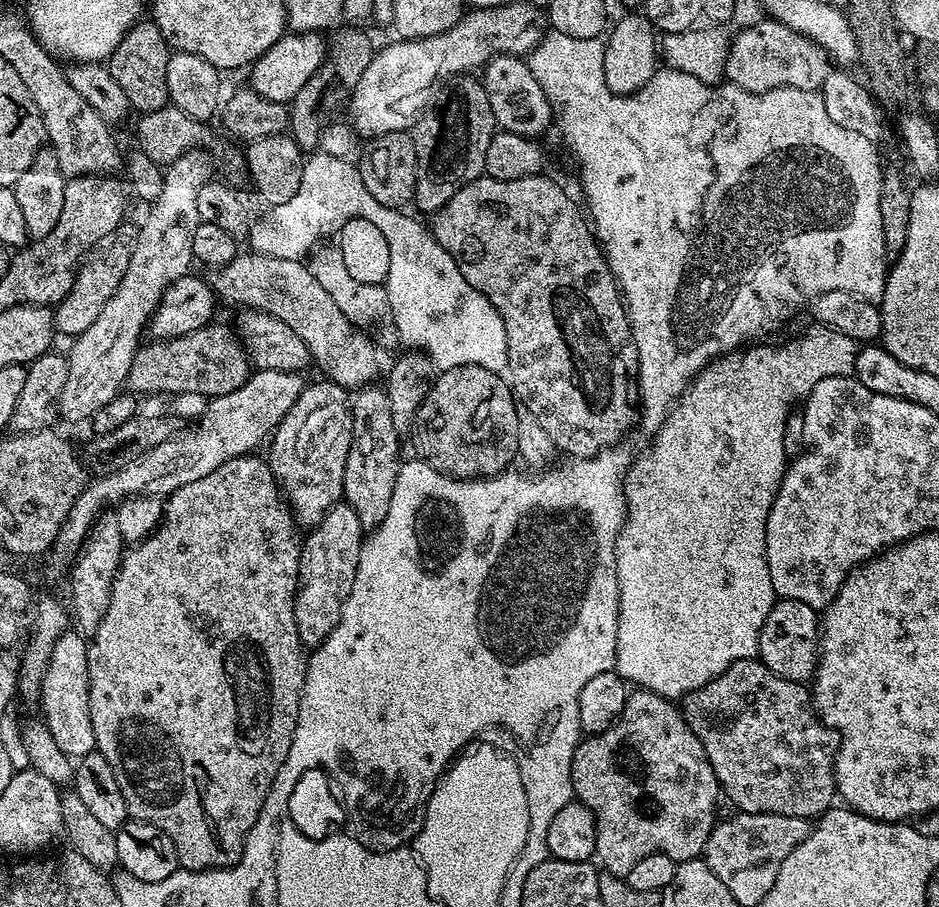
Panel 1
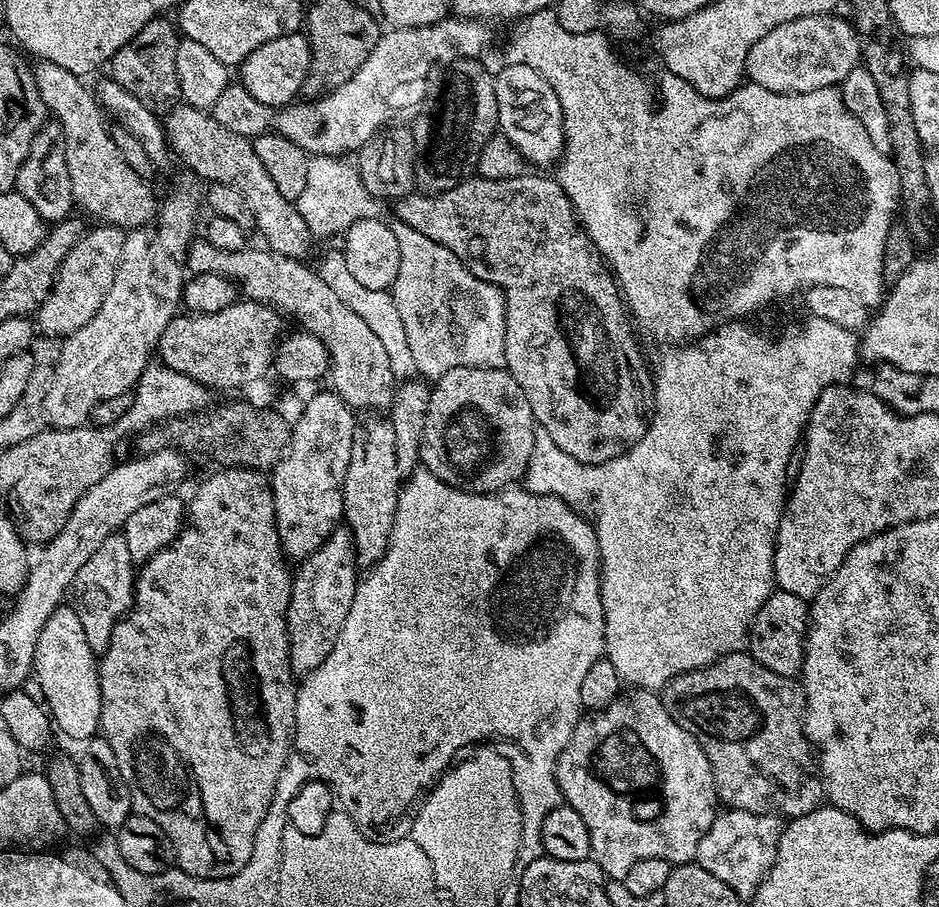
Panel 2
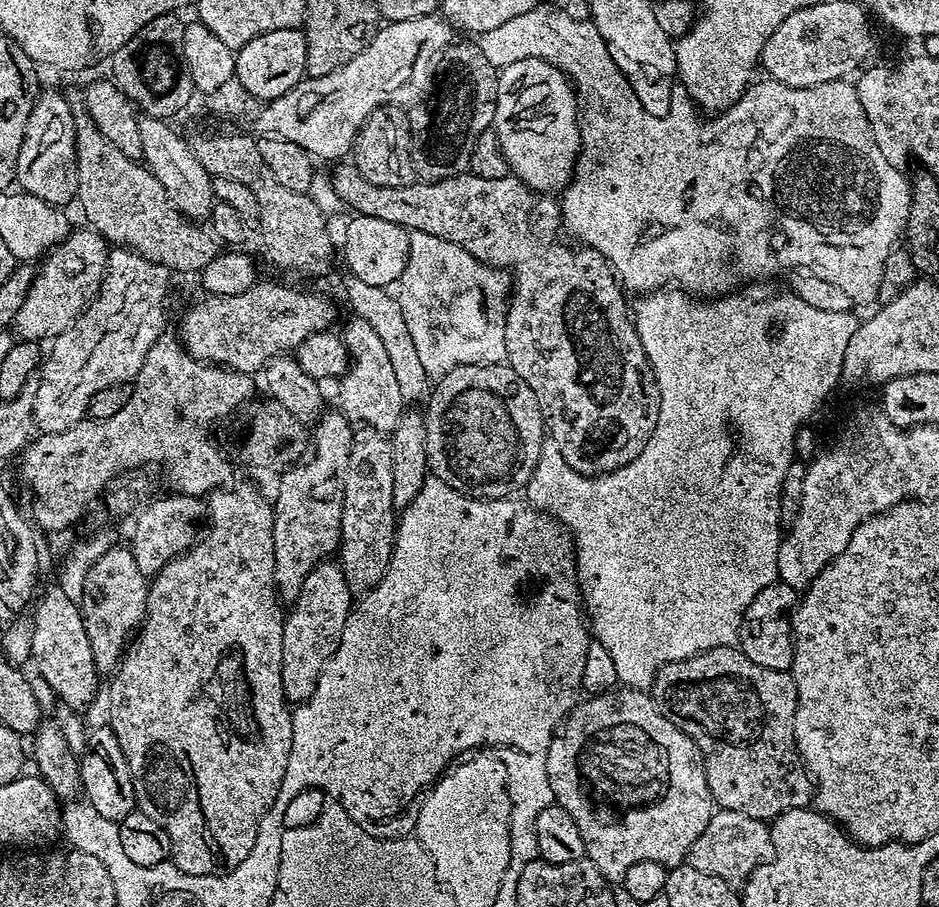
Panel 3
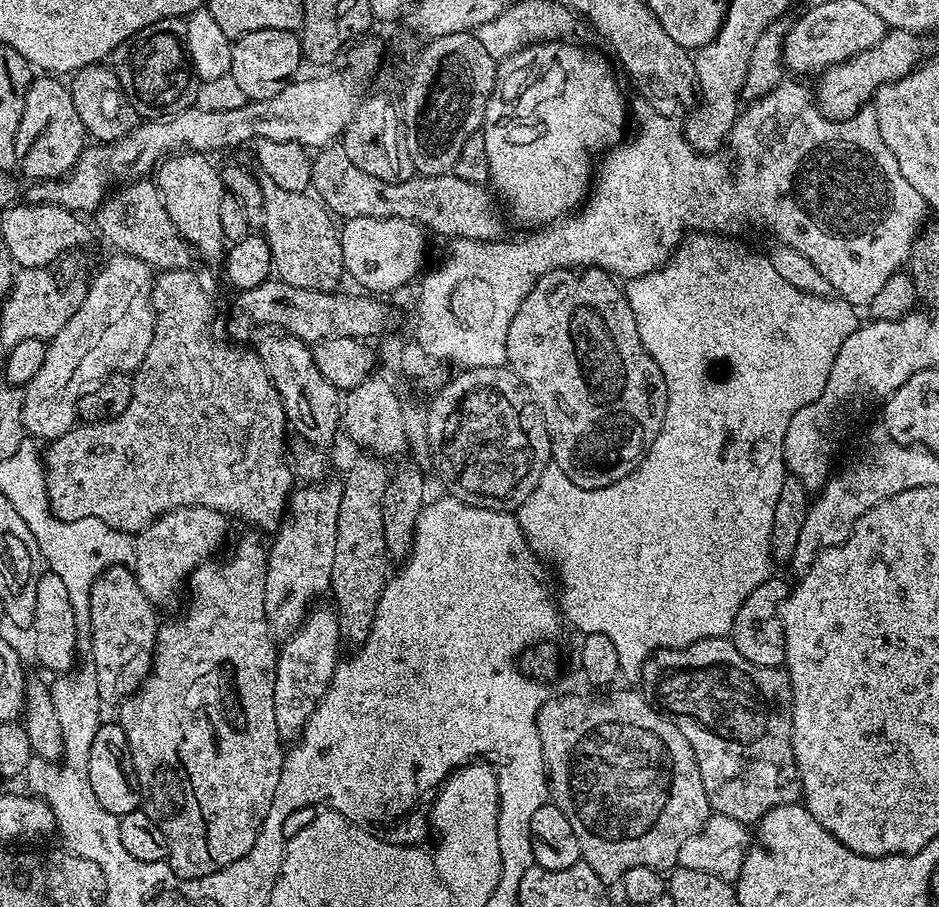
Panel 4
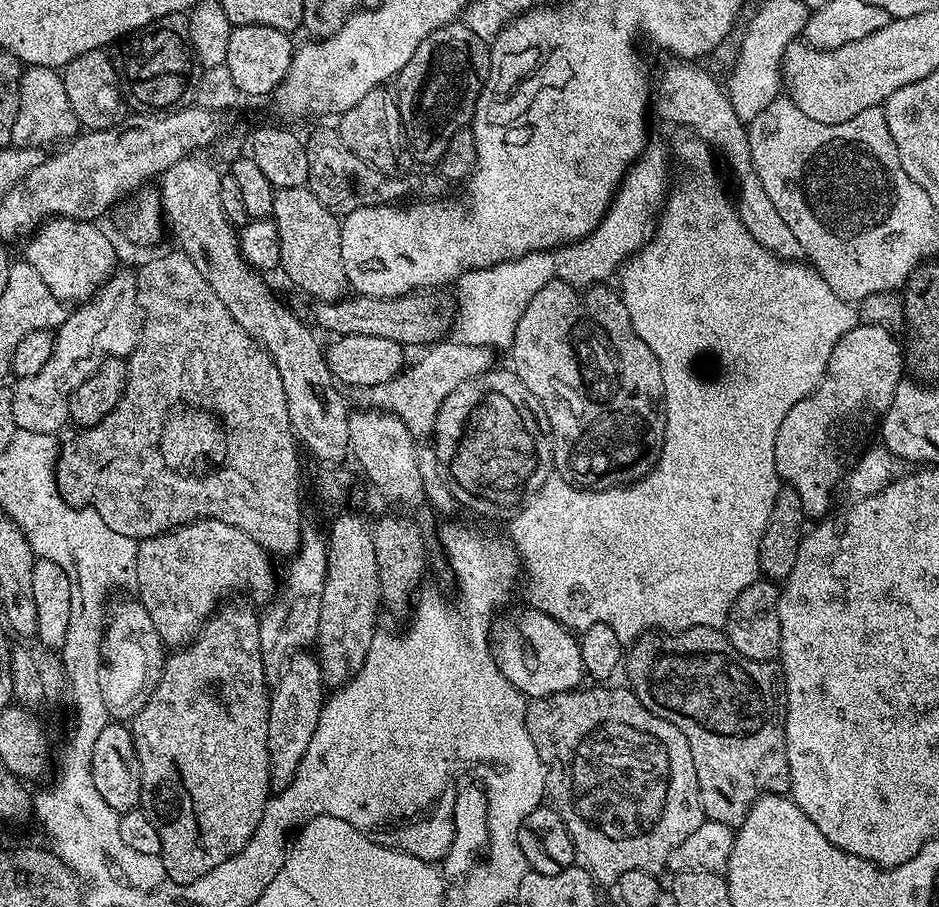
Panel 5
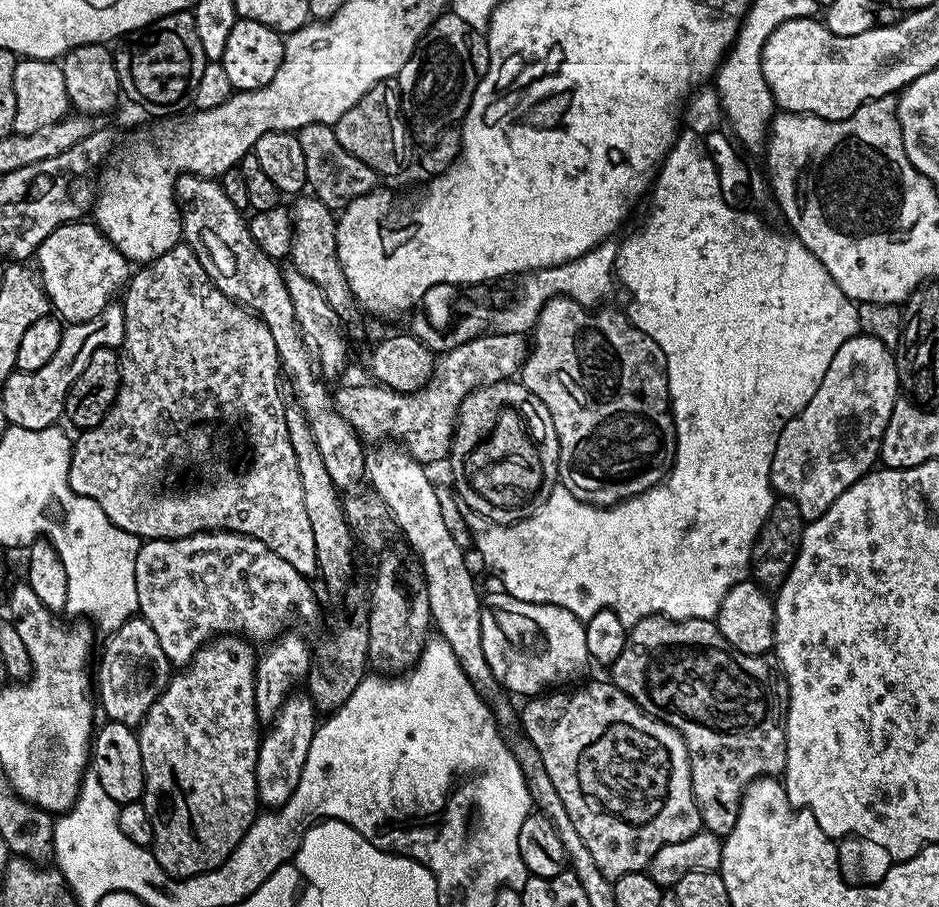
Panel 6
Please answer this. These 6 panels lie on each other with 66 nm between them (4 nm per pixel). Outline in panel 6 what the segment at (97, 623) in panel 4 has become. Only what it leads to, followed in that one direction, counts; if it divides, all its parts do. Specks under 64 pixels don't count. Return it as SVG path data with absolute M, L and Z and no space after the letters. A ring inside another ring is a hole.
M143 618L135 619L125 619L104 644L104 654L100 658L98 704L99 707L100 704L104 707L108 720L139 726L144 721L149 706L168 685L170 665L162 650L162 642L158 642L158 634L154 634L150 622Z

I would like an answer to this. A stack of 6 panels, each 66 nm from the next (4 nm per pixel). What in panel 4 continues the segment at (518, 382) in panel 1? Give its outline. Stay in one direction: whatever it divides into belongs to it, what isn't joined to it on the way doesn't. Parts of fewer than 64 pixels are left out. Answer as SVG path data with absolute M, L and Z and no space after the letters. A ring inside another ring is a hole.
M340 142L315 153L312 188L332 216L344 220L402 218L425 226L430 232L432 230L447 238L462 240L491 242L501 235L497 197L485 185L466 182L466 178L458 178L454 174L413 174L406 182L382 182L382 178L374 178L374 174L366 174L366 170L358 170L358 166L346 158L346 150ZM555 268L536 279L534 290L526 294L522 306L518 306L518 314L514 314L514 322L510 322L510 330L506 334L506 358L507 367L511 368L518 378L522 378L525 386L532 391L536 402L540 406L540 412L544 415L548 437L552 443L552 460L574 482L583 488L601 488L610 486L626 474L630 474L640 464L640 459L650 450L654 438L660 433L660 427L664 421L666 410L666 382L662 370L658 370L658 362L642 346L642 338L638 334L638 326L634 322L634 310L630 310L630 302L624 296L624 288L618 283L613 273L603 268Z

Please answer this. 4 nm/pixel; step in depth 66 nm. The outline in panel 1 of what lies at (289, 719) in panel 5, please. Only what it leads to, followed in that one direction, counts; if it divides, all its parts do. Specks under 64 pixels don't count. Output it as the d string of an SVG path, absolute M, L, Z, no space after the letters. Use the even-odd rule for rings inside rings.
M346 502L335 504L303 537L300 546L300 585L296 591L294 602L294 618L298 626L298 638L304 643L305 649L315 650L319 648L323 640L338 626L338 618L342 618L342 606L350 594L350 586L354 586L354 574L360 565L360 548L364 545L366 530L358 522L358 514Z

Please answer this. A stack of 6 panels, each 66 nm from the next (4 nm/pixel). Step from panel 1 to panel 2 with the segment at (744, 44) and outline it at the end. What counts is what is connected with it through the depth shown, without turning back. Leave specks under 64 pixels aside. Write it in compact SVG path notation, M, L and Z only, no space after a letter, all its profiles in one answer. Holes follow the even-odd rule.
M838 15L799 17L771 30L746 58L747 79L771 92L813 92L840 86L861 63L862 47L855 24Z

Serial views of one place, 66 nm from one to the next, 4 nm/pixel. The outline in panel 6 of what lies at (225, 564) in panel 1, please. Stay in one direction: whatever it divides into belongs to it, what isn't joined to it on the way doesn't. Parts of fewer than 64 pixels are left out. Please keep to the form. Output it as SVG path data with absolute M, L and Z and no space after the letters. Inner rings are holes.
M221 634L207 646L200 649L192 657L191 664L179 669L180 676L173 675L164 692L148 708L144 721L138 726L140 737L140 749L144 766L144 794L142 803L144 809L150 814L150 822L154 826L154 838L151 842L151 850L156 856L156 861L162 866L167 876L178 880L187 880L189 876L202 876L206 872L212 872L221 868L230 858L230 854L242 842L244 835L250 830L258 815L260 795L256 785L256 763L260 753L262 739L262 721L256 712L256 665L258 652L247 639L238 634Z

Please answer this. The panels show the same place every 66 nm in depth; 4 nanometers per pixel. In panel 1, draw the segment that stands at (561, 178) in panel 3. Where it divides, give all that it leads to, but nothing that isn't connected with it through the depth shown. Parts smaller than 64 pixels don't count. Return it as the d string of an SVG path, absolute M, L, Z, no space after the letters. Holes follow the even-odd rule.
M495 56L493 60L489 60L482 72L482 83L486 94L490 98L490 110L494 110L496 123L503 131L513 132L519 136L527 136L529 138L540 138L540 135L547 130L548 123L551 120L553 123L554 116L550 111L546 94L542 90L542 86L538 86L534 74L530 74L527 63L521 57Z

